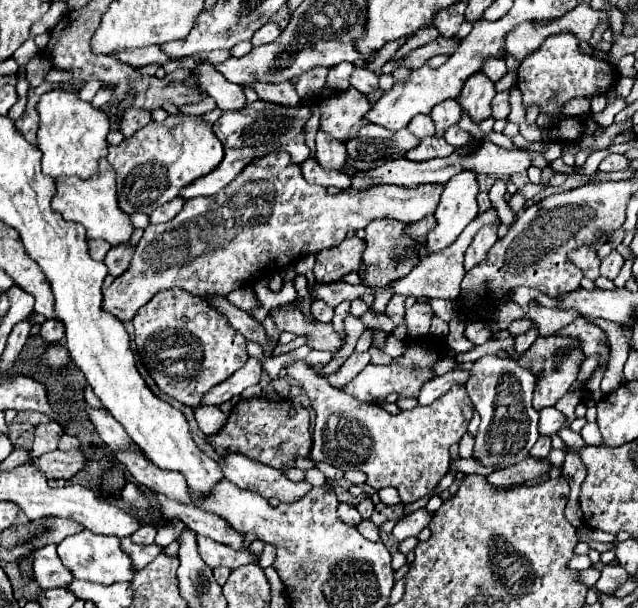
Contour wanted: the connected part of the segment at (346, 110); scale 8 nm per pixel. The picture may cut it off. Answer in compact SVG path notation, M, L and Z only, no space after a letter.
M350 88L348 92L334 92L330 98L318 102L322 112L320 130L336 140L350 140L368 122L364 114L370 110L370 102L364 94Z

